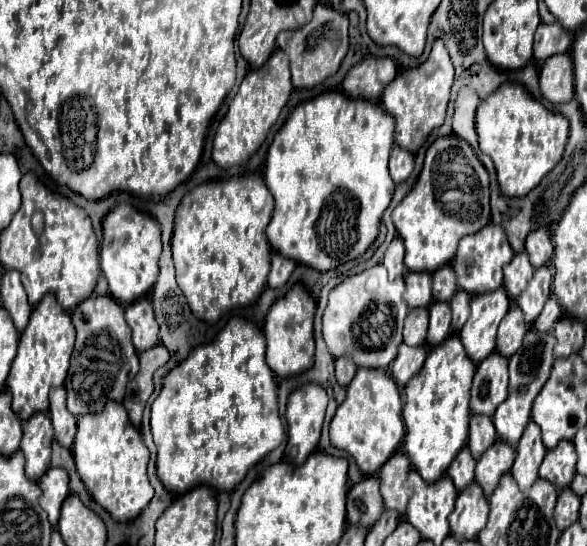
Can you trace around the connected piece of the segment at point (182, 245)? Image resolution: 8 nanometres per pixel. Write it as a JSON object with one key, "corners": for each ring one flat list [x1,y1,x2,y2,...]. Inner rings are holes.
{"corners":[[244,174,230,180,206,182,188,192,178,210,172,236,172,254,176,266,176,282,184,292,190,310,204,322,218,322,224,312,234,306,256,304,270,272,270,244,266,242,264,228,274,212,274,199,266,182,256,174]]}

